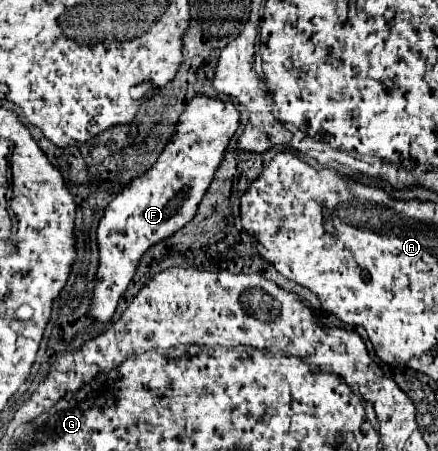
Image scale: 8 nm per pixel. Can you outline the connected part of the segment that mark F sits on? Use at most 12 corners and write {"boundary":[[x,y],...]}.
{"boundary":[[196,94],[156,164],[108,204],[90,316],[198,210],[240,124]]}

